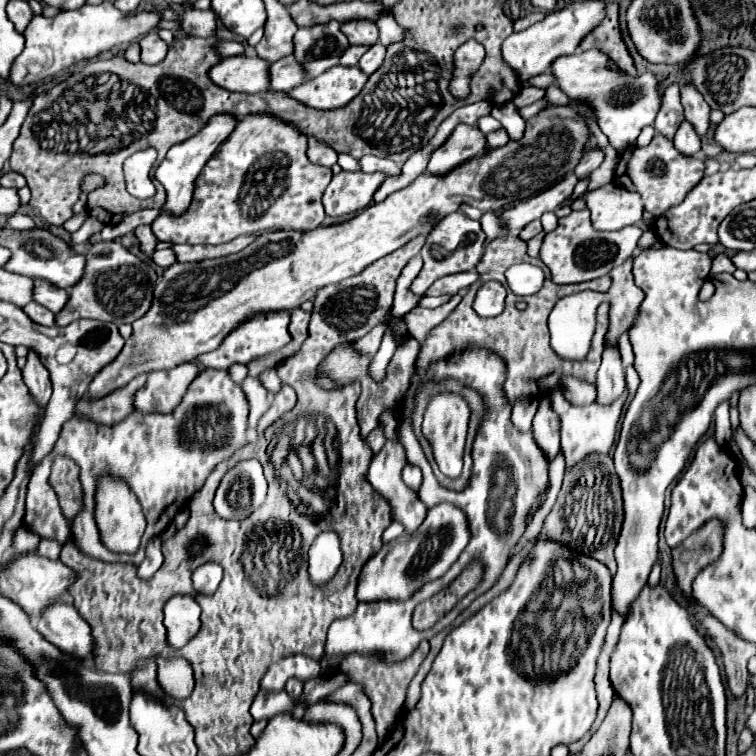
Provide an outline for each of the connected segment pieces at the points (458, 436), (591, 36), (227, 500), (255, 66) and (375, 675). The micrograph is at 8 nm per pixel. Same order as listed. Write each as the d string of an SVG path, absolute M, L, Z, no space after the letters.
M438 393L430 399L422 422L422 432L432 446L435 461L440 471L456 478L462 472L464 447L468 431L468 417L470 409L460 395L454 393Z
M608 3L606 5L606 17L600 25L596 25L582 41L580 41L580 49L588 51L592 47L602 49L606 55L610 55L610 59L622 69L628 71L630 75L636 75L636 67L632 63L630 53L626 51L626 45L620 37L620 27L618 27L618 5L616 3Z
M256 459L240 461L224 475L214 509L224 519L246 519L254 511L254 505L266 501L266 491L268 483L262 465Z
M226 57L220 65L212 67L210 79L226 89L226 91L240 91L240 93L266 93L270 91L268 79L270 63L260 57Z
M420 643L418 649L404 661L398 663L384 663L384 661L372 661L364 655L348 655L346 661L340 665L340 671L348 673L352 681L358 681L366 687L366 695L372 701L372 715L376 721L376 731L378 731L378 743L384 741L384 737L392 731L392 725L396 725L396 721L400 719L402 707L404 707L404 699L406 699L406 689L412 681L412 677L416 675L418 667L422 665L422 661L428 655L428 645Z

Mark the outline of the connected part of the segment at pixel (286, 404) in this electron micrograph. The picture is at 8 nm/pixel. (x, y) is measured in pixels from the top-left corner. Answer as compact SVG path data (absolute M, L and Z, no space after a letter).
M282 385L280 393L274 395L274 401L270 405L270 409L264 413L264 417L258 423L258 433L264 433L274 421L278 421L284 413L288 413L292 407L296 405L296 393L290 385Z

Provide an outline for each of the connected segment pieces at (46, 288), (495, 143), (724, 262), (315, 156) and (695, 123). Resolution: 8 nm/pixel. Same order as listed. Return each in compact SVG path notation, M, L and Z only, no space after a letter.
M34 279L36 283L36 303L48 307L52 313L60 313L62 307L68 303L70 293L66 289L60 287L52 287L50 283L40 283L38 279Z
M504 129L486 135L486 143L488 143L490 147L502 147L502 145L506 145L508 141L510 141L510 137L508 137L508 133L506 133Z
M722 253L722 255L718 255L718 257L714 257L714 261L712 261L712 275L716 275L716 273L734 273L736 271L736 267L732 267L732 261Z
M308 139L308 159L316 165L332 167L338 161L338 153L316 139Z
M682 85L682 103L686 121L694 127L698 137L704 137L710 129L710 107L692 85Z

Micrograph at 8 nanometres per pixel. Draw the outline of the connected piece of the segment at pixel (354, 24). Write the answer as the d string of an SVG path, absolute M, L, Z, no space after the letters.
M356 19L342 23L340 27L348 37L350 45L374 45L378 41L378 27L368 19Z

